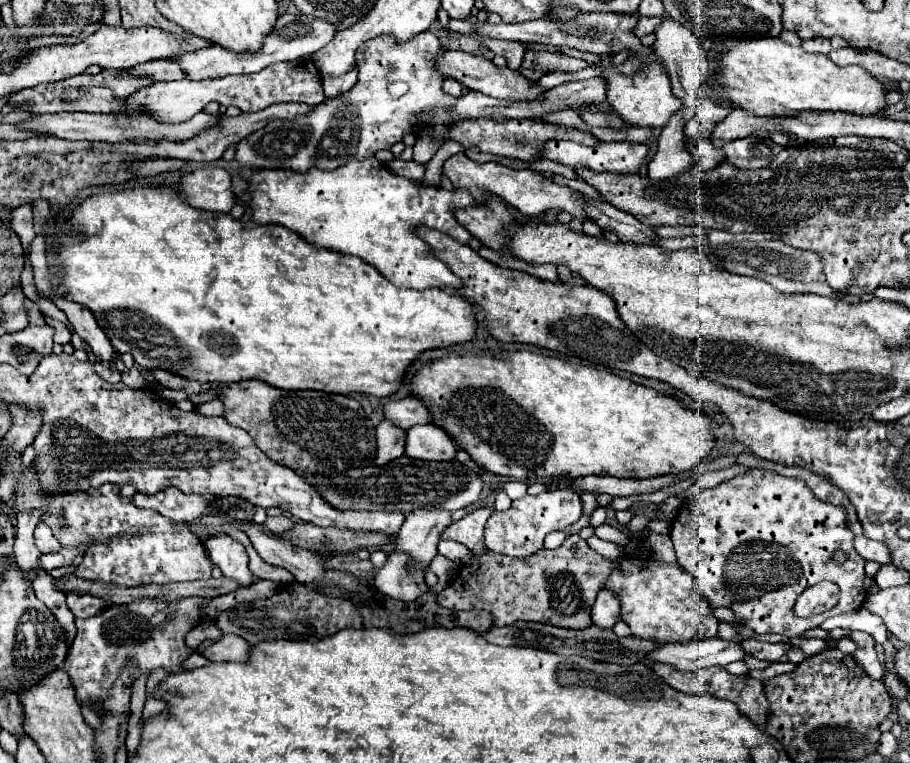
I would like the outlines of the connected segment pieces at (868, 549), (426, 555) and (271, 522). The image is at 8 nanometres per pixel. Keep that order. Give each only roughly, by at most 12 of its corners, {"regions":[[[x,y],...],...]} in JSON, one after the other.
{"regions":[[[856,537],[856,551],[866,561],[890,563],[884,543]],[[416,509],[394,543],[422,569],[452,517],[444,509]],[[284,515],[266,517],[264,525],[272,533],[294,529],[296,519]]]}

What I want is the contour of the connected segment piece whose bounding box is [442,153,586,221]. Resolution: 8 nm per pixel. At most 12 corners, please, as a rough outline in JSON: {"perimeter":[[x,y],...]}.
{"perimeter":[[464,153],[442,173],[478,201],[490,191],[522,215],[548,209],[584,221],[582,199],[532,169],[476,163]]}

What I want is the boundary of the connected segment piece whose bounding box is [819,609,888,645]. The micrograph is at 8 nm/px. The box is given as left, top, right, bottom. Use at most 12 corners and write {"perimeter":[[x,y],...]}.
{"perimeter":[[864,609],[829,618],[819,627],[858,629],[888,641],[882,619]]}

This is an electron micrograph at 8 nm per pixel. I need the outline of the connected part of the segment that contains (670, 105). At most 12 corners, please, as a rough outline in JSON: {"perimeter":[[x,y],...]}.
{"perimeter":[[602,55],[606,99],[628,125],[664,127],[682,103],[660,63]]}

